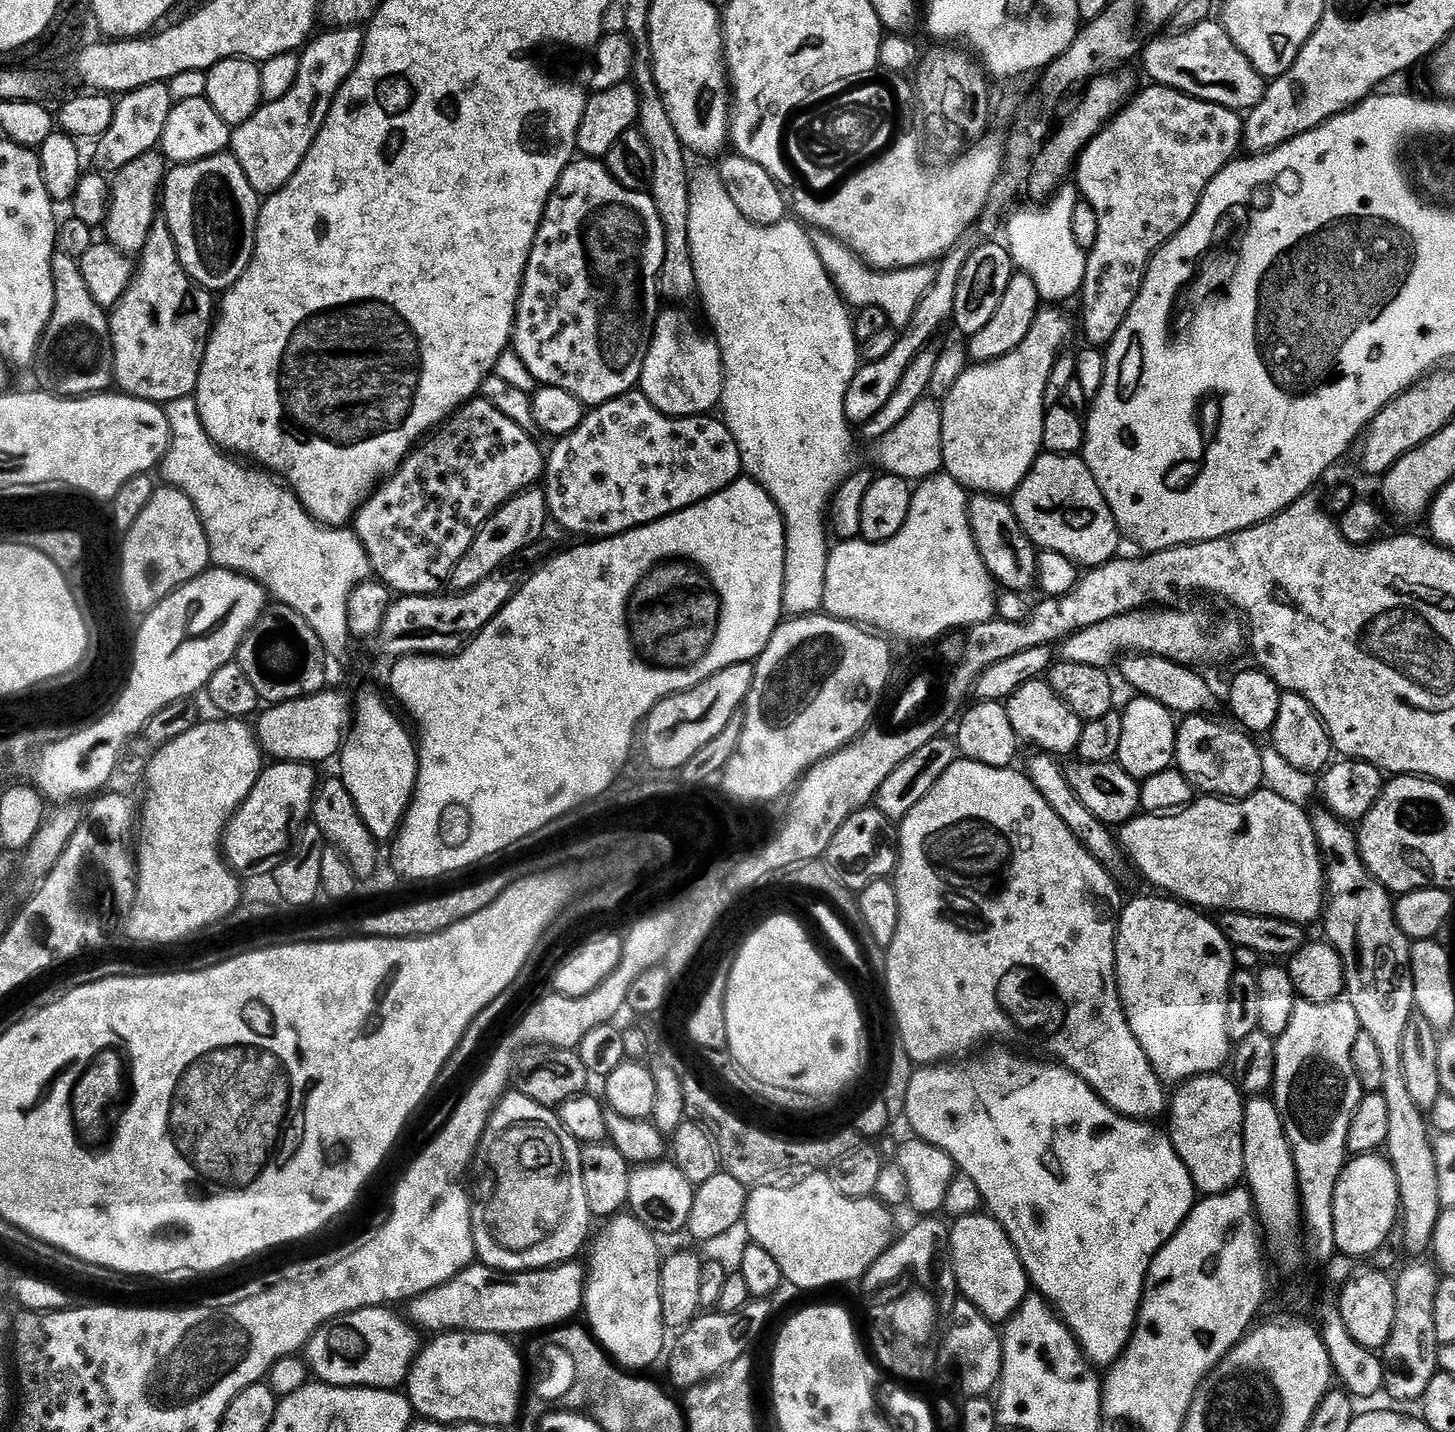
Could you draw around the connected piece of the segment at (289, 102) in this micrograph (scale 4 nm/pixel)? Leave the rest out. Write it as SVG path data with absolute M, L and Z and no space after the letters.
M336 26L332 32L309 39L299 53L297 77L292 88L278 102L261 103L257 112L245 124L235 125L231 133L231 155L236 157L242 174L261 194L271 194L283 188L302 166L310 146L326 122L326 114L338 90L350 78L364 49L364 32L356 26Z

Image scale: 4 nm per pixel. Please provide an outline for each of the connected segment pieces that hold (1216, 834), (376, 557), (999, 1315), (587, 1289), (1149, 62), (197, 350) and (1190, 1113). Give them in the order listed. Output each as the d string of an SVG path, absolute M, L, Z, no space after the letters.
M1265 790L1258 791L1252 796L1237 799L1229 802L1224 798L1205 795L1203 798L1193 799L1187 808L1181 808L1171 814L1140 814L1123 825L1118 832L1118 844L1124 847L1124 852L1128 855L1128 860L1153 884L1153 889L1167 894L1197 910L1207 910L1209 913L1239 912L1249 916L1276 916L1280 920L1292 920L1295 924L1305 926L1311 925L1311 920L1321 919L1326 903L1326 877L1324 875L1324 862L1320 845L1316 842L1316 829L1314 820L1307 816L1308 813L1303 807L1286 802L1278 795Z
M473 398L405 456L404 463L361 503L354 517L356 537L366 550L373 573L383 584L396 594L430 596L451 581L452 573L466 550L470 550L481 526L506 501L533 487L539 481L536 479L545 475L545 453L540 453L539 446L528 435L529 429L506 418L489 400Z
M991 1214L964 1216L950 1229L951 1263L956 1272L959 1295L969 1300L988 1320L1008 1321L1030 1294L1028 1271L1024 1269L1012 1239Z
M617 1214L607 1221L608 1224L600 1233L595 1233L594 1239L591 1241L590 1249L592 1253L588 1256L588 1264L586 1263L586 1283L584 1285L584 1307L583 1311L588 1312L588 1320L586 1319L587 1327L590 1329L596 1341L604 1347L605 1352L616 1361L617 1364L628 1370L648 1370L652 1363L665 1355L666 1347L664 1348L664 1335L666 1329L664 1319L662 1318L662 1298L660 1297L660 1265L662 1263L662 1251L656 1245L657 1237L646 1227L642 1222L638 1222L635 1216L631 1214Z
M1218 22L1199 24L1181 36L1164 34L1153 39L1142 53L1143 60L1144 72L1152 79L1149 81L1153 85L1173 88L1182 94L1214 102L1218 106L1251 110L1264 97L1265 77L1254 70Z
M163 218L153 221L137 260L140 261L135 261L128 288L108 316L112 375L123 395L167 406L196 391L208 337L212 335L214 296L188 277Z
M1224 1074L1194 1076L1179 1085L1176 1093L1171 1093L1170 1107L1166 1112L1166 1135L1172 1141L1174 1150L1192 1179L1197 1193L1205 1197L1220 1196L1230 1192L1245 1179L1244 1174L1244 1105L1245 1097L1239 1087Z

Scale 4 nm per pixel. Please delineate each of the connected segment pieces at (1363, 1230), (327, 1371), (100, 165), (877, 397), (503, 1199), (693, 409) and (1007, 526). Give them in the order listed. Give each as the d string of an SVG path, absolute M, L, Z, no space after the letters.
M1380 1154L1349 1159L1344 1165L1342 1174L1338 1178L1338 1186L1334 1190L1334 1238L1337 1249L1348 1256L1368 1256L1371 1252L1378 1251L1387 1242L1392 1227L1395 1224L1397 1227L1400 1215L1398 1178L1387 1159Z
M388 1306L360 1308L324 1324L306 1345L306 1364L311 1375L317 1381L333 1384L336 1388L399 1389L407 1381L408 1370L416 1358L418 1332L392 1312Z
M167 83L142 86L133 92L125 92L115 101L113 118L110 126L99 136L96 145L97 169L108 174L115 174L124 168L134 158L153 151L161 143L163 130L170 118L174 98Z
M961 238L949 252L944 253L938 264L940 269L938 267L935 269L931 288L922 298L922 302L918 302L918 310L914 310L914 318L910 318L907 326L897 335L896 345L890 354L886 358L857 367L854 378L850 382L850 390L846 390L844 399L844 416L848 419L849 425L863 426L867 420L874 418L874 414L878 414L878 410L882 410L882 406L886 406L886 402L890 402L890 394L898 390L898 384L902 382L902 376L906 374L908 367L931 345L928 343L939 334L940 327L951 321L954 294L958 290L958 278L973 247L973 241Z
M512 1090L505 1095L504 1099L500 1101L499 1104L496 1105L496 1108L492 1112L492 1116L488 1120L488 1128L486 1131L484 1131L484 1138L480 1142L479 1151L482 1153L484 1152L484 1160L486 1163L488 1163L488 1168L490 1171L492 1171L492 1176L494 1179L496 1179L496 1185L492 1188L492 1197L488 1200L488 1205L484 1208L484 1224L477 1223L475 1227L473 1227L472 1230L472 1237L474 1238L474 1242L476 1243L476 1254L479 1260L479 1263L485 1264L487 1268L494 1268L498 1272L531 1272L538 1268L551 1268L557 1264L562 1264L565 1262L572 1262L577 1259L576 1255L580 1252L580 1247L587 1245L590 1240L590 1232L588 1236L588 1223L592 1222L594 1220L593 1214L588 1209L588 1203L586 1202L586 1186L582 1186L582 1162L580 1161L580 1149L581 1145L578 1143L575 1136L571 1136L570 1133L562 1126L562 1122L559 1120L557 1113L553 1111L553 1109L550 1108L543 1108L541 1104L538 1102L534 1102L530 1098L526 1098L521 1094L521 1092Z
M665 307L657 315L656 327L652 333L652 343L648 345L648 353L644 359L644 369L640 375L639 391L650 401L659 412L677 418L682 416L694 416L697 413L708 414L720 403L720 393L724 390L724 363L720 347L715 339L707 331L704 332L683 312L683 307Z
M973 495L968 501L968 521L978 554L988 567L988 575L1001 589L1027 593L1027 588L1037 583L1038 549L1016 520L1016 511L1011 503L999 495Z

